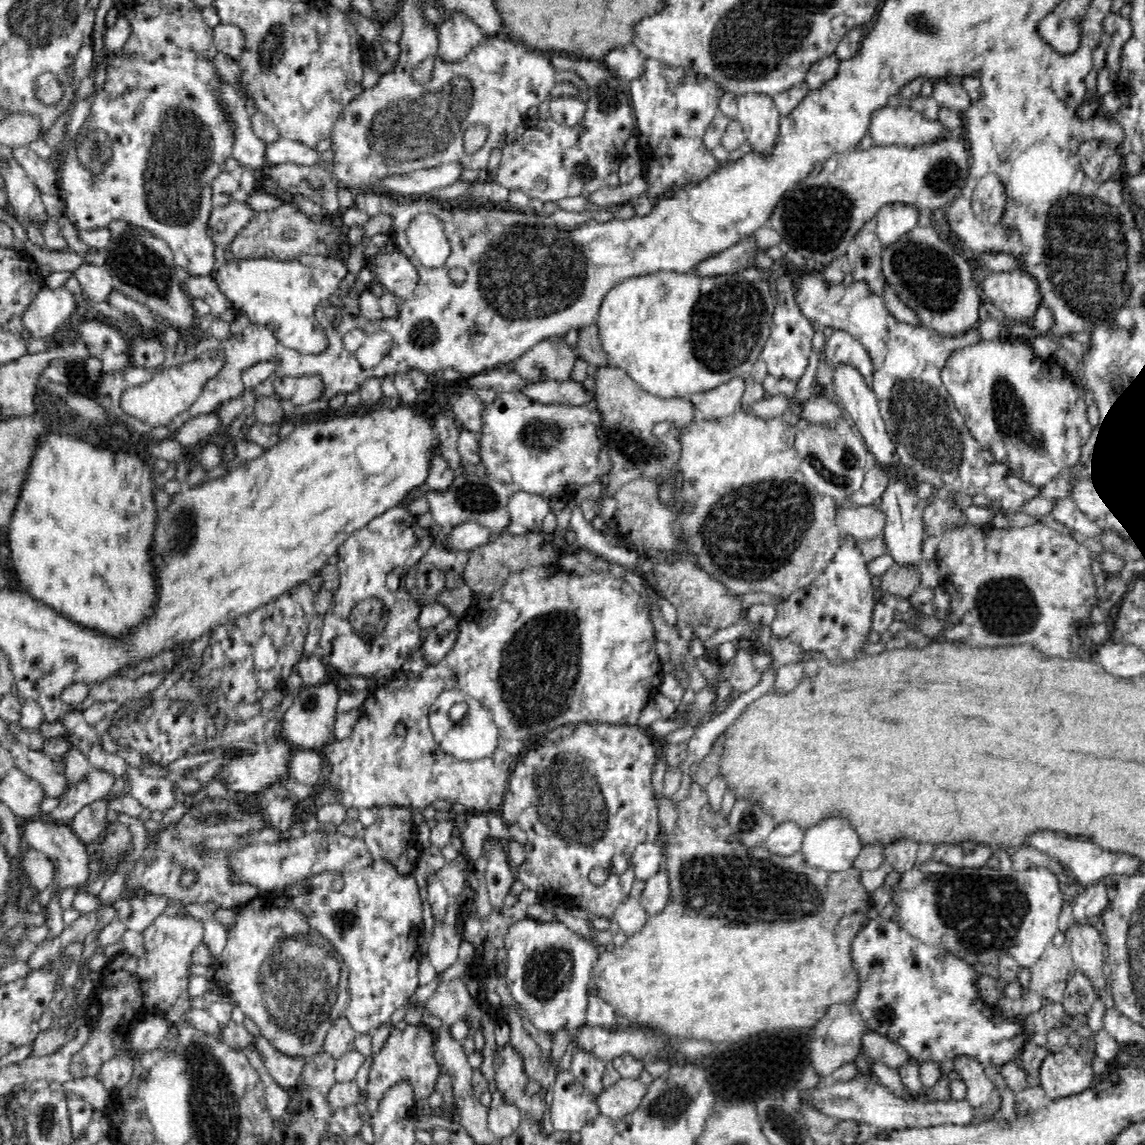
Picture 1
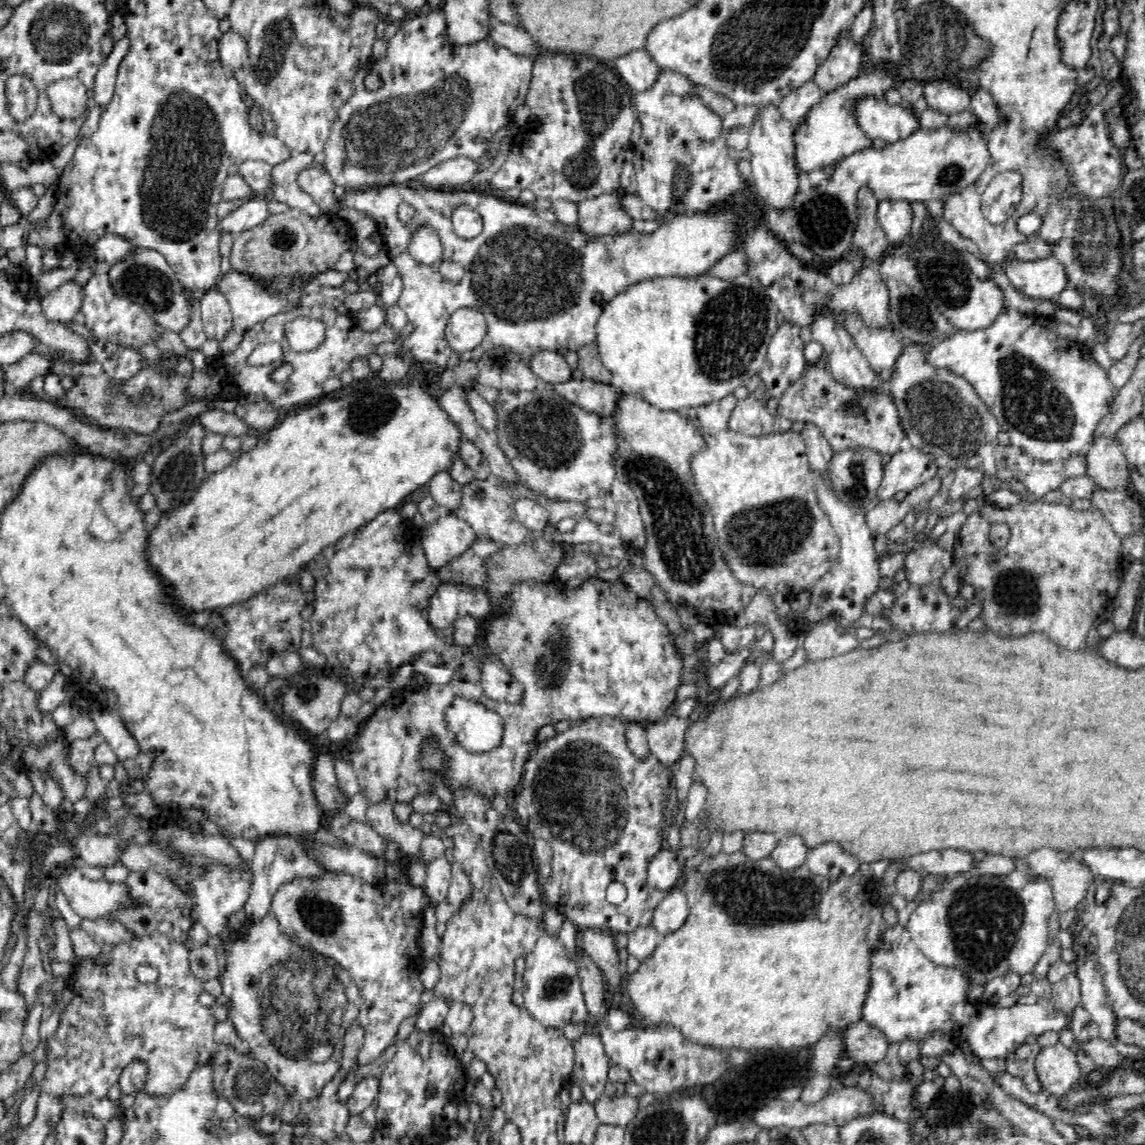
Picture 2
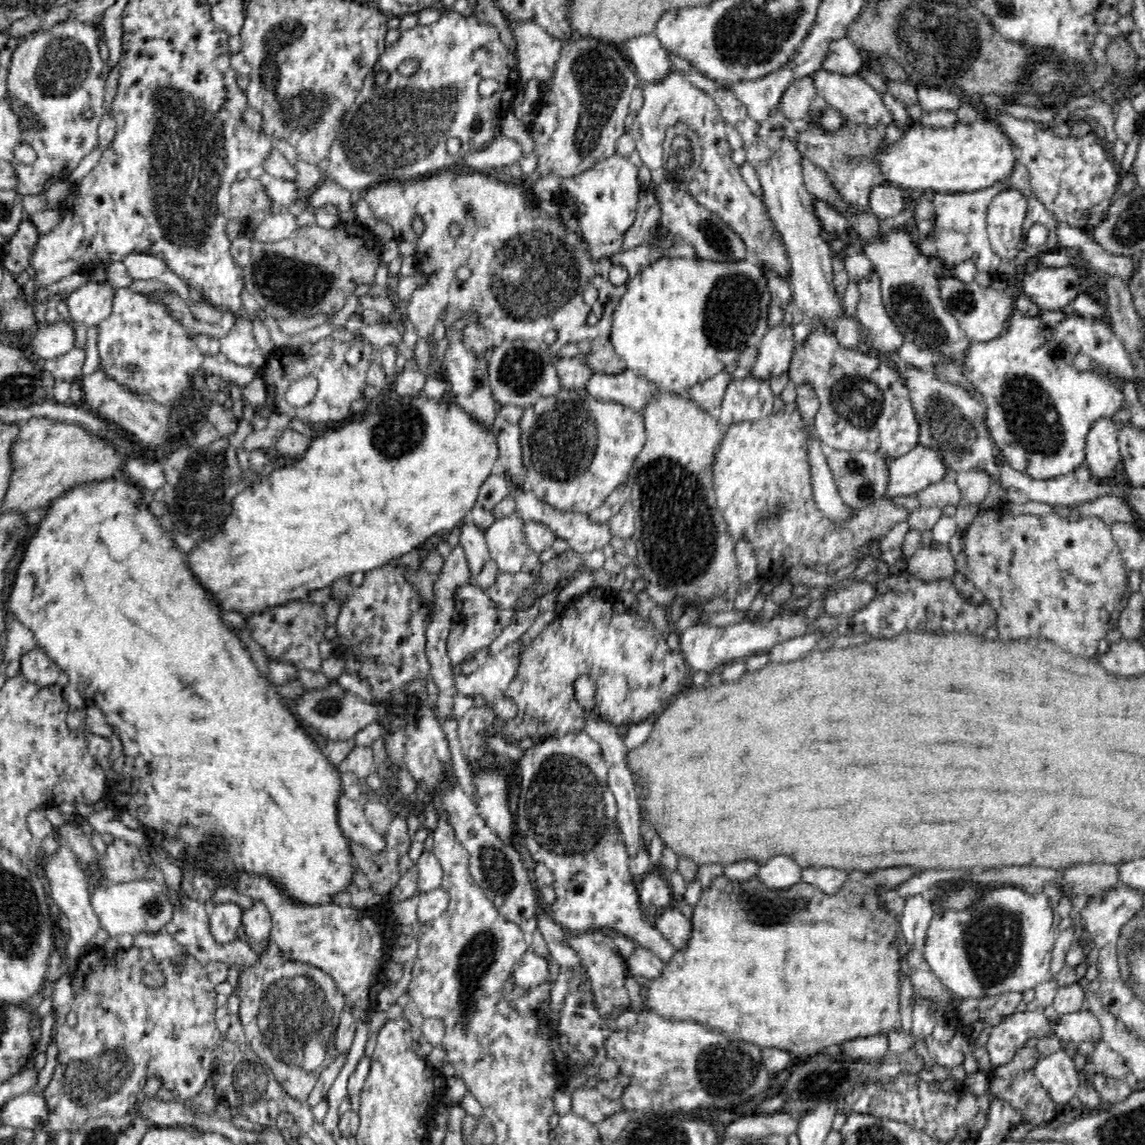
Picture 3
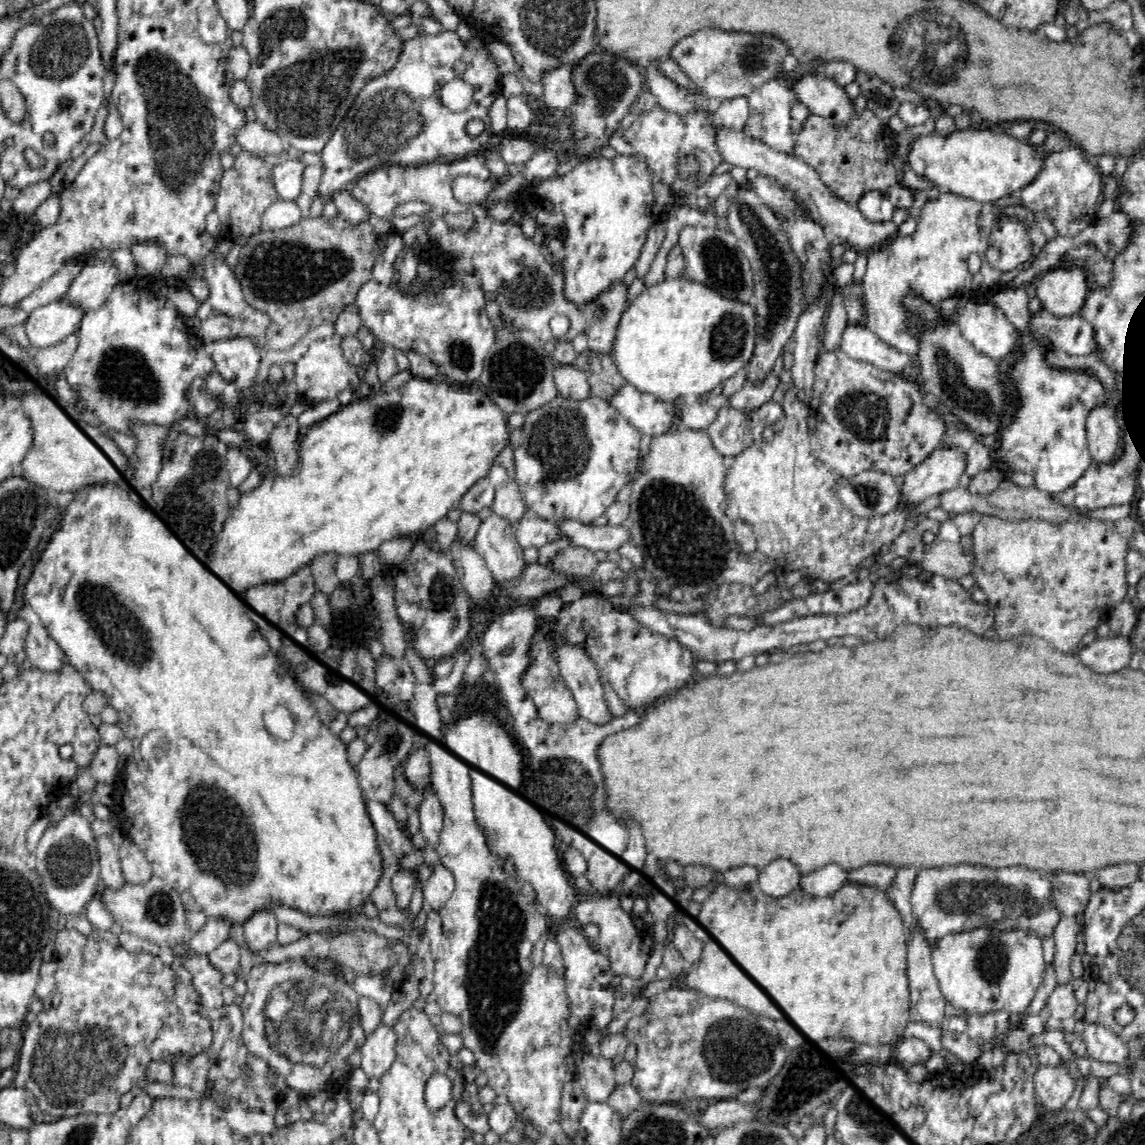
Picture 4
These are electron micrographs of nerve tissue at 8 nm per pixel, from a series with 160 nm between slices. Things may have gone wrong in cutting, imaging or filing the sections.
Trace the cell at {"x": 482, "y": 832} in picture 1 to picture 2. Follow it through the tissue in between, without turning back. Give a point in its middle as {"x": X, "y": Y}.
{"x": 529, "y": 1065}

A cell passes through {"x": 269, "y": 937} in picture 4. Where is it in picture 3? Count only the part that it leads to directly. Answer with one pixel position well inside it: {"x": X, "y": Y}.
{"x": 257, "y": 921}

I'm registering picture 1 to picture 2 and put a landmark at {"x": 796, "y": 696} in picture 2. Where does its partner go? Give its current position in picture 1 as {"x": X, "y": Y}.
{"x": 782, "y": 698}

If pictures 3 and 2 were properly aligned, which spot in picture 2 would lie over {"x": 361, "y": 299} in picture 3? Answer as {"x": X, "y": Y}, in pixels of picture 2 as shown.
{"x": 344, "y": 285}

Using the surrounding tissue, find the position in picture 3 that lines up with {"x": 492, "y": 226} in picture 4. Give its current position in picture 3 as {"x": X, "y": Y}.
{"x": 497, "y": 222}

